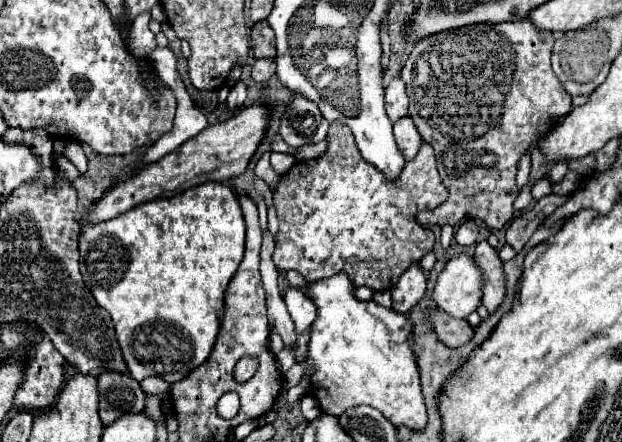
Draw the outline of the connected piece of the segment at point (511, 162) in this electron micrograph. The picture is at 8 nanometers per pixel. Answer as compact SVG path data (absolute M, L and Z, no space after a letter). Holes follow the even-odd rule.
M531 19L497 25L469 25L429 35L415 43L401 71L401 79L405 81L407 95L411 99L409 117L423 141L433 147L439 175L449 191L449 199L445 203L415 215L417 223L429 227L437 223L459 225L463 219L479 219L487 227L505 229L505 225L513 219L513 201L519 195L519 187L515 183L519 157L529 151L531 143L537 143L571 111L571 95L567 95L551 69L553 43L553 33L539 31ZM485 177L493 177L495 181L489 191L481 187Z

